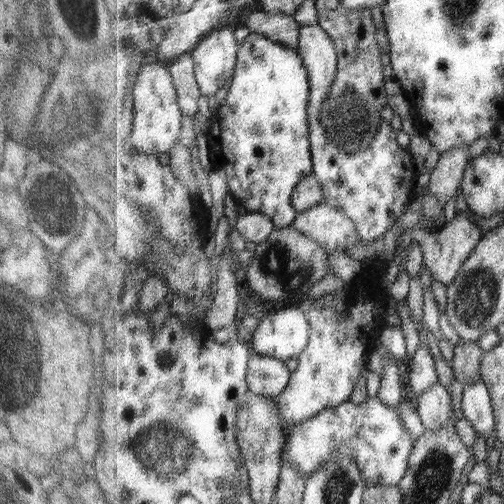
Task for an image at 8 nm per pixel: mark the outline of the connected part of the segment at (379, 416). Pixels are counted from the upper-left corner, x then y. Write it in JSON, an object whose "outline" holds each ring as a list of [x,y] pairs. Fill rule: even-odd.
{"outline":[[[379,396],[369,398],[363,404],[352,401],[339,407],[325,410],[311,420],[305,420],[297,426],[286,426],[287,444],[284,461],[299,467],[305,478],[331,459],[335,451],[343,451],[355,457],[357,465],[373,485],[398,485],[409,468],[409,458],[413,454],[414,438],[409,435],[401,421],[397,407],[389,407]]]}

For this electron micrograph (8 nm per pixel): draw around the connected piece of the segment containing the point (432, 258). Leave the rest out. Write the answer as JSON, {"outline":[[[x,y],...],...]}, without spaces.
{"outline":[[[472,211],[467,215],[458,213],[455,220],[445,224],[441,230],[435,232],[417,228],[407,229],[407,232],[403,231],[405,236],[409,236],[411,240],[419,244],[423,254],[424,266],[431,271],[434,280],[445,286],[450,285],[460,275],[460,270],[486,234],[471,220],[472,215],[474,215]]]}

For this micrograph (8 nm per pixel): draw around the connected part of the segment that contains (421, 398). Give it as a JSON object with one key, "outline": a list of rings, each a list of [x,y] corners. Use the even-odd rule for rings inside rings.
{"outline":[[[439,383],[431,386],[429,391],[417,395],[417,412],[427,431],[441,431],[445,423],[453,419],[453,400],[451,394]]]}

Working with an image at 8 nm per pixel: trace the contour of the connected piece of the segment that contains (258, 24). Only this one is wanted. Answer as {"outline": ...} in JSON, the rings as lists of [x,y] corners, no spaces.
{"outline":[[[266,10],[253,11],[245,18],[244,25],[251,32],[261,34],[288,48],[297,49],[299,47],[300,24],[294,16]]]}

